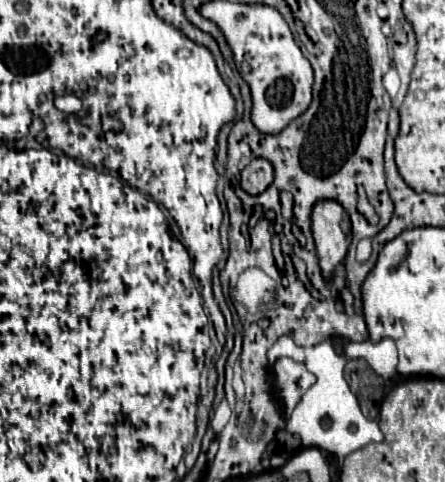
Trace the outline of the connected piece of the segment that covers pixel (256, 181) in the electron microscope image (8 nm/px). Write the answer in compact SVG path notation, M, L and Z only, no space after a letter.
M255 158L251 160L251 164L247 164L241 170L241 188L247 194L261 194L265 192L265 188L273 182L273 166L271 162L263 160L263 158Z

